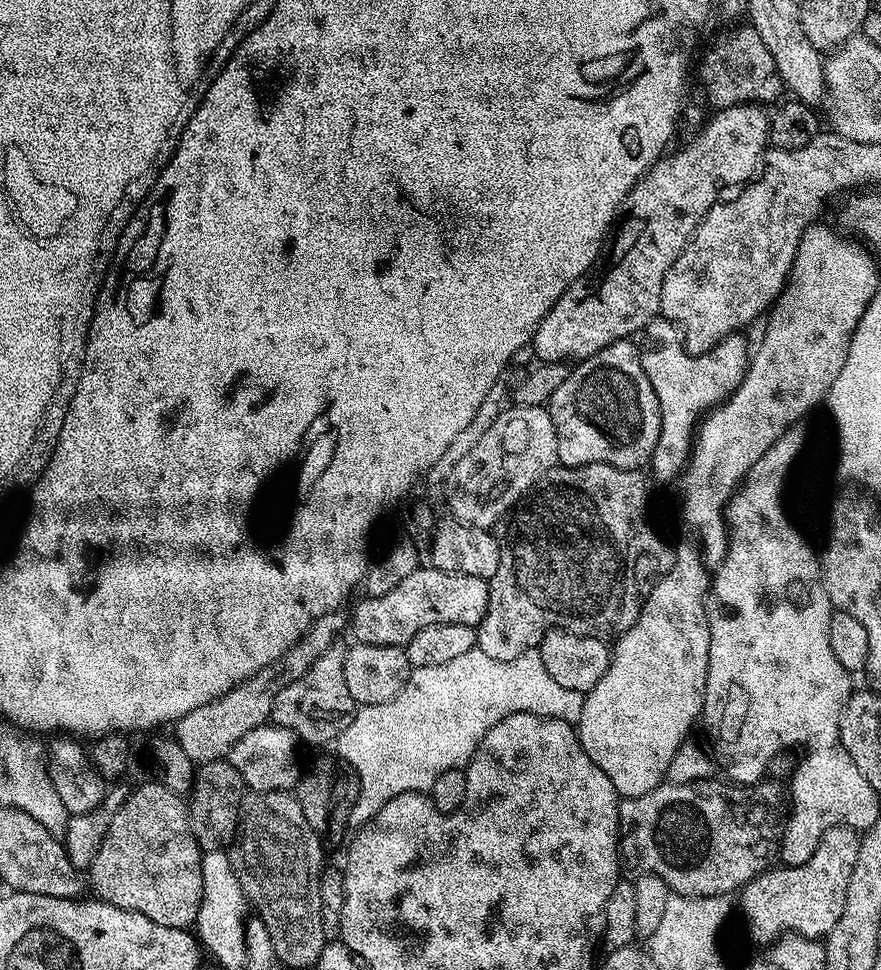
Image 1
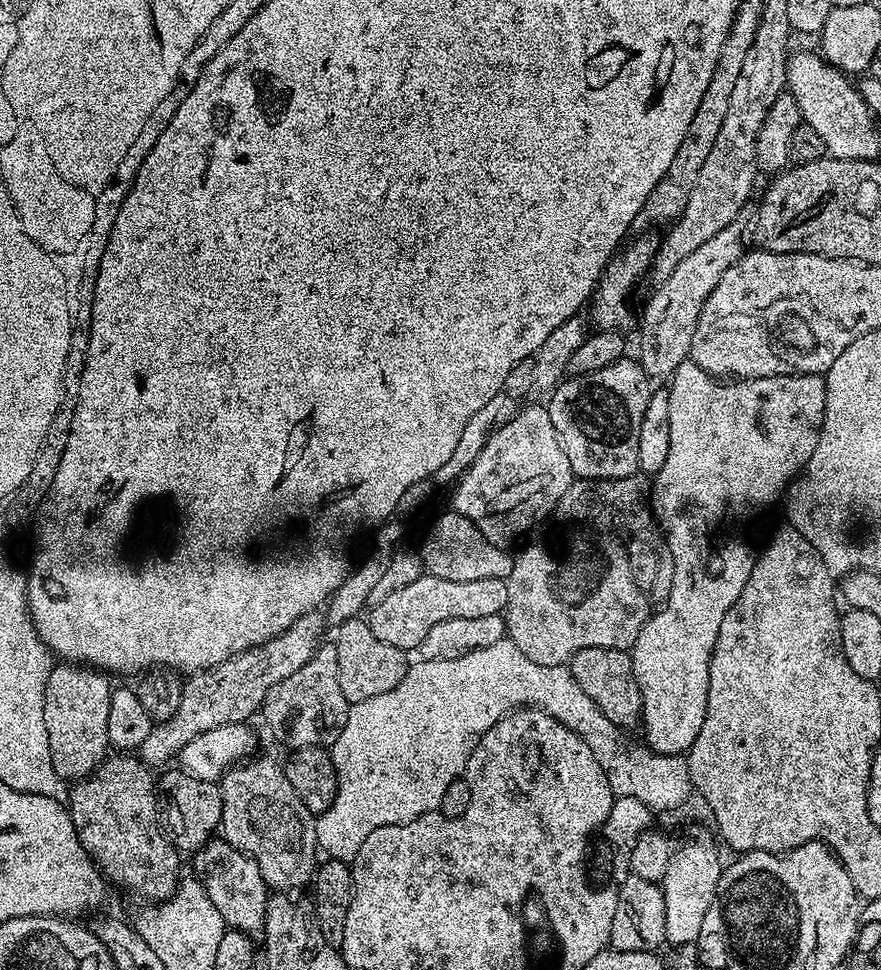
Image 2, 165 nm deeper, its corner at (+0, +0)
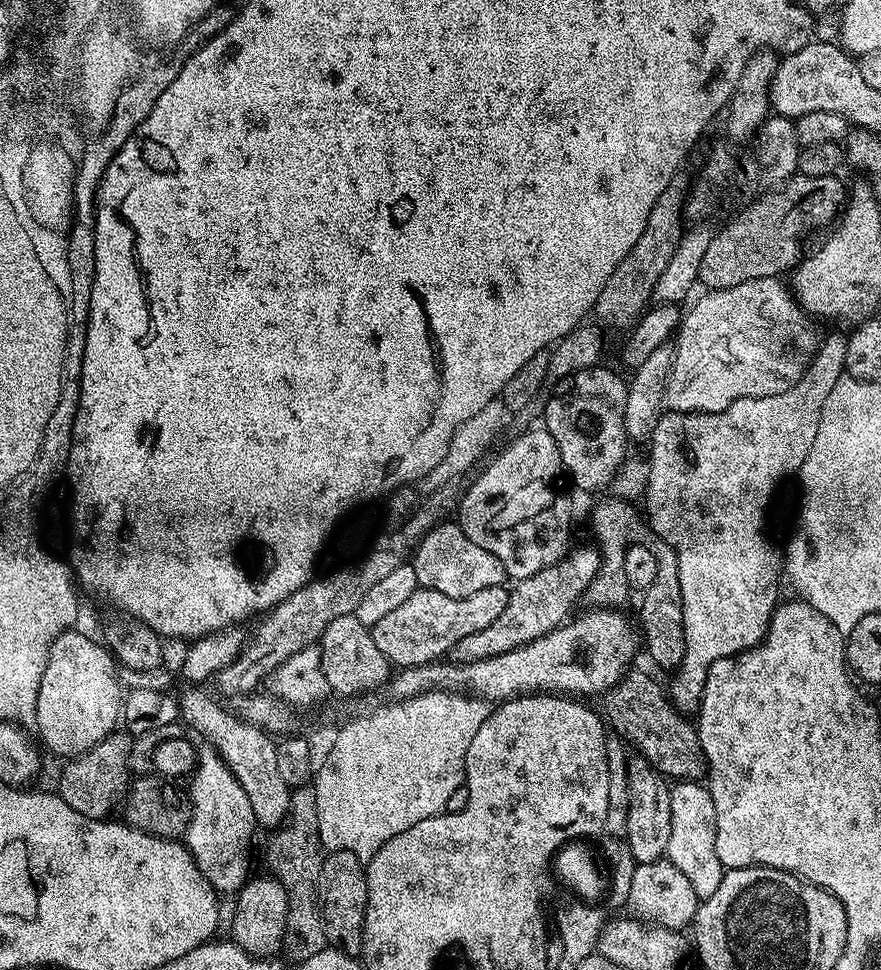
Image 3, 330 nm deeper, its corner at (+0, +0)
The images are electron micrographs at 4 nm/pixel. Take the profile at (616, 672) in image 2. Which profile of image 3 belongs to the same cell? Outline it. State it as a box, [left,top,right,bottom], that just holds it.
[606,670,706,782]

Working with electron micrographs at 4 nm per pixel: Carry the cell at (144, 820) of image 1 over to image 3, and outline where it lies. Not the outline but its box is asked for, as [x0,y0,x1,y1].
[58,730,133,820]

